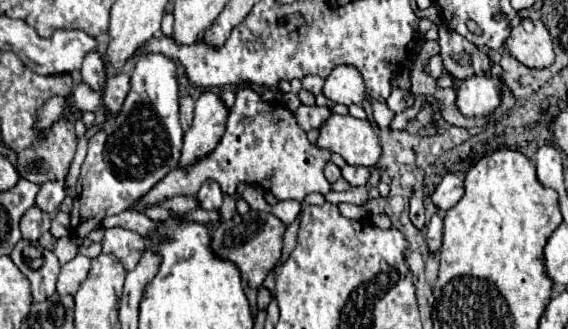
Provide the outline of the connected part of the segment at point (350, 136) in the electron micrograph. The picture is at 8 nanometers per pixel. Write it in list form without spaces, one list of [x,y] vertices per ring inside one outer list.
[[[333,113],[321,127],[317,145],[329,149],[331,153],[339,153],[349,165],[373,167],[381,157],[375,125],[351,115]]]

